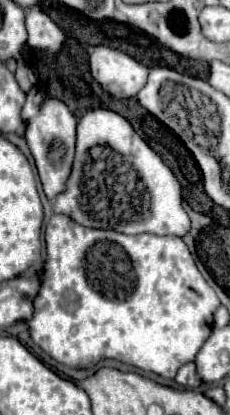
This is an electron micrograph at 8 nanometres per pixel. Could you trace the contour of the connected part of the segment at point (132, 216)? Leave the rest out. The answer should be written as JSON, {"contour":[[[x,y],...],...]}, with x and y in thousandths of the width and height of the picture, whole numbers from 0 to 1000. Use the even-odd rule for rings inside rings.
{"contour":[[[404,263],[352,282],[335,301],[335,373],[317,393],[317,417],[300,427],[291,460],[248,470],[230,484],[230,513],[283,513],[370,547],[500,552],[543,566],[657,561],[804,571],[830,552],[830,533],[787,489],[796,480],[778,436],[700,388],[700,378],[578,316],[570,296],[543,282],[465,263]]]}

